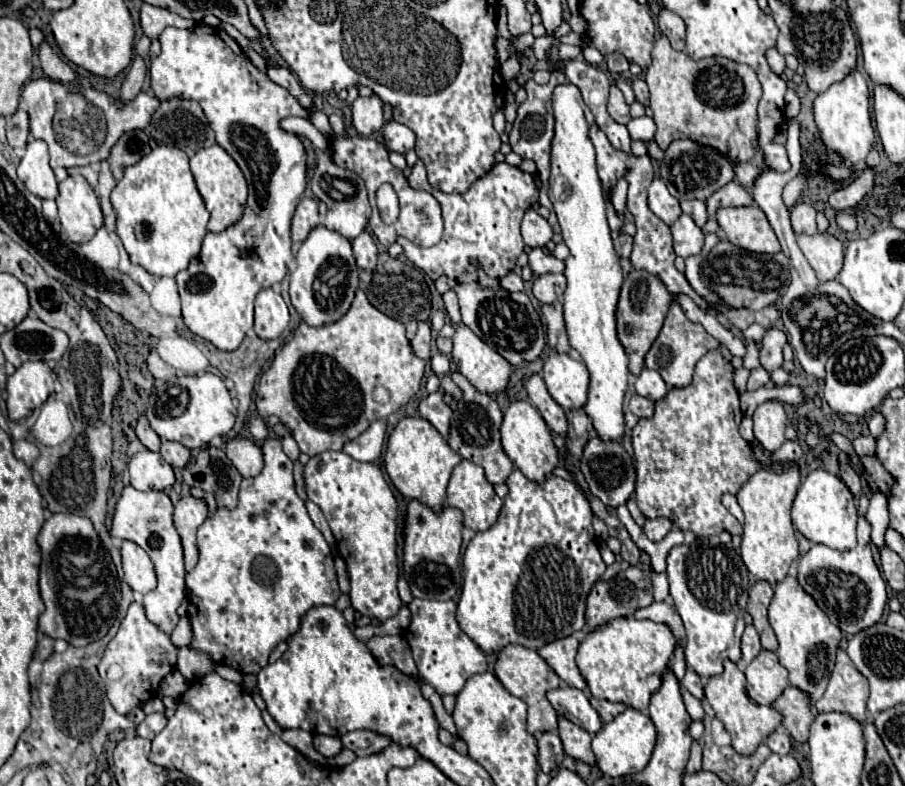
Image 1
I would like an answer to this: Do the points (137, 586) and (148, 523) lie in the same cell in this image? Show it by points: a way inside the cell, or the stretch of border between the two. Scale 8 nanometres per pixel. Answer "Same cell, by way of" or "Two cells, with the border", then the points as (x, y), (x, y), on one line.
Two cells, with the border (120, 542), (122, 540), (134, 541), (141, 549), (147, 552), (147, 555), (149, 555), (153, 562), (158, 581), (157, 587), (145, 596), (140, 597)

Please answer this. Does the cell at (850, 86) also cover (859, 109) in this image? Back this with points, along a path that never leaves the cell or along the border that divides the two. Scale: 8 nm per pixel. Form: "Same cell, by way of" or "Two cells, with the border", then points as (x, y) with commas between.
Same cell, by way of (856, 109)

